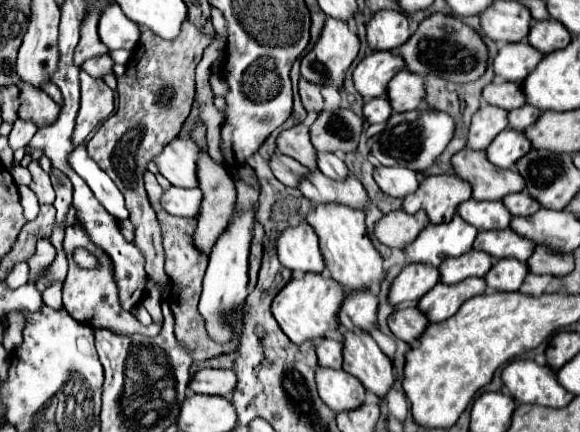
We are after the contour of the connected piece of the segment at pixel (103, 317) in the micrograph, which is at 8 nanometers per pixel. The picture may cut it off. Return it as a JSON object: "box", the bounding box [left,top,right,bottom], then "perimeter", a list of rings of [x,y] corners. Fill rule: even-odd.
{"box":[63,224,161,336],"perimeter":[[[73,224],[65,230],[65,240],[63,240],[63,252],[67,254],[67,262],[69,262],[69,272],[67,272],[67,280],[63,286],[63,306],[65,310],[79,320],[81,324],[87,324],[89,328],[109,328],[111,332],[117,332],[119,336],[131,336],[131,334],[143,334],[143,336],[157,336],[161,332],[161,324],[149,324],[149,326],[141,326],[137,322],[137,318],[131,312],[125,312],[119,306],[117,300],[117,286],[113,280],[113,264],[109,264],[109,256],[105,256],[105,252],[101,252],[91,240],[89,236],[85,236],[85,228],[81,228],[81,224]],[[75,248],[87,248],[91,254],[95,254],[99,258],[99,268],[97,270],[83,270],[75,264],[73,260],[73,250]]]}

